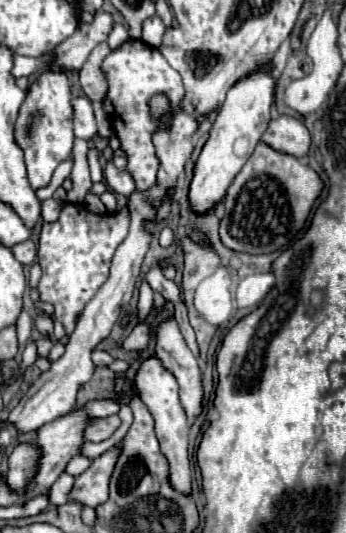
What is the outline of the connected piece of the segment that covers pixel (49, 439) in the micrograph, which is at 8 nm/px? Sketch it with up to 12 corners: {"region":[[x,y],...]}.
{"region":[[92,399],[38,429],[34,497],[80,453],[88,421],[116,415],[118,399]]}

